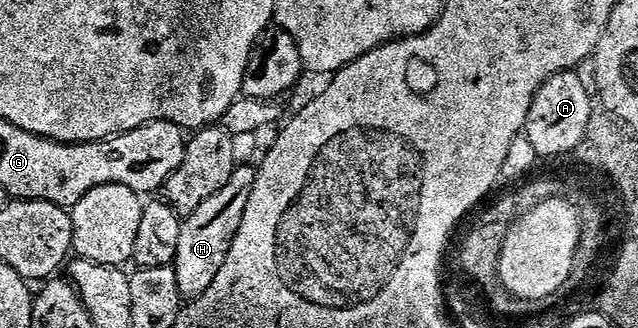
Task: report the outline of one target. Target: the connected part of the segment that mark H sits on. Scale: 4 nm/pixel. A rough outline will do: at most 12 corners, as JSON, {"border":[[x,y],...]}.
{"border":[[255,167],[183,221],[172,266],[179,294],[204,296],[250,202]]}

